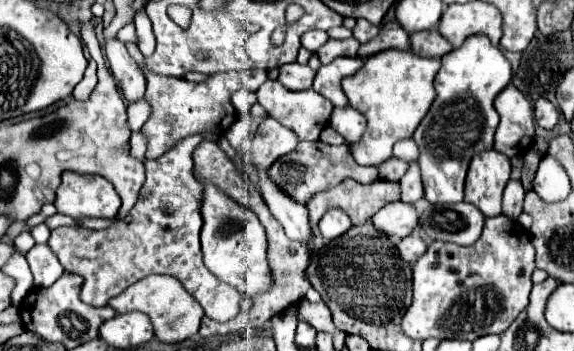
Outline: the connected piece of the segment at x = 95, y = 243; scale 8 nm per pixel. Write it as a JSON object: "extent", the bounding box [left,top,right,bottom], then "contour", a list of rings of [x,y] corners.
{"extent":[48,133,244,321],"contour":[[[204,133],[204,135],[190,135],[186,139],[182,139],[180,143],[176,143],[166,155],[154,159],[154,161],[146,161],[146,181],[140,189],[140,197],[136,201],[136,205],[130,209],[130,213],[122,219],[114,219],[110,227],[100,229],[100,231],[90,231],[90,229],[82,229],[82,227],[58,227],[52,229],[52,235],[48,239],[50,249],[54,251],[54,255],[58,257],[58,261],[62,263],[62,267],[68,273],[76,273],[84,277],[84,287],[82,287],[82,301],[92,305],[92,307],[104,307],[108,305],[108,301],[116,295],[120,295],[122,291],[126,291],[130,285],[134,285],[136,281],[158,273],[158,275],[172,275],[176,279],[182,281],[182,285],[186,287],[186,291],[190,291],[198,303],[204,307],[204,313],[210,319],[216,321],[228,321],[234,315],[240,313],[242,309],[242,301],[244,295],[238,293],[238,289],[226,285],[224,281],[218,281],[218,277],[214,277],[202,263],[202,251],[200,251],[200,227],[202,227],[202,217],[200,217],[200,197],[202,197],[202,185],[194,179],[192,167],[192,153],[194,149],[200,145],[200,141],[210,139],[216,141],[216,135]]]}

